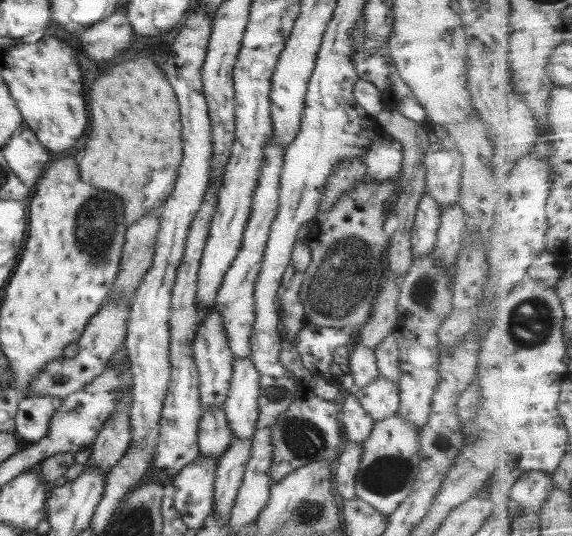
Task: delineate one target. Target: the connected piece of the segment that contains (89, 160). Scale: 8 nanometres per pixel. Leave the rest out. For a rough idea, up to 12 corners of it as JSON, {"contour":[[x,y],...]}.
{"contour":[[149,57],[89,85],[81,179],[115,191],[126,226],[173,192],[173,87]]}

